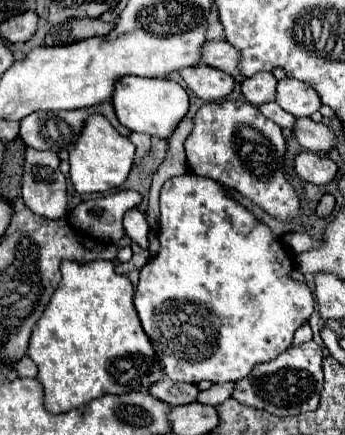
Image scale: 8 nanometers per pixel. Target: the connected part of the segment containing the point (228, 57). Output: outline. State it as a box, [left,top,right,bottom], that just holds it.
[202,42,244,80]

